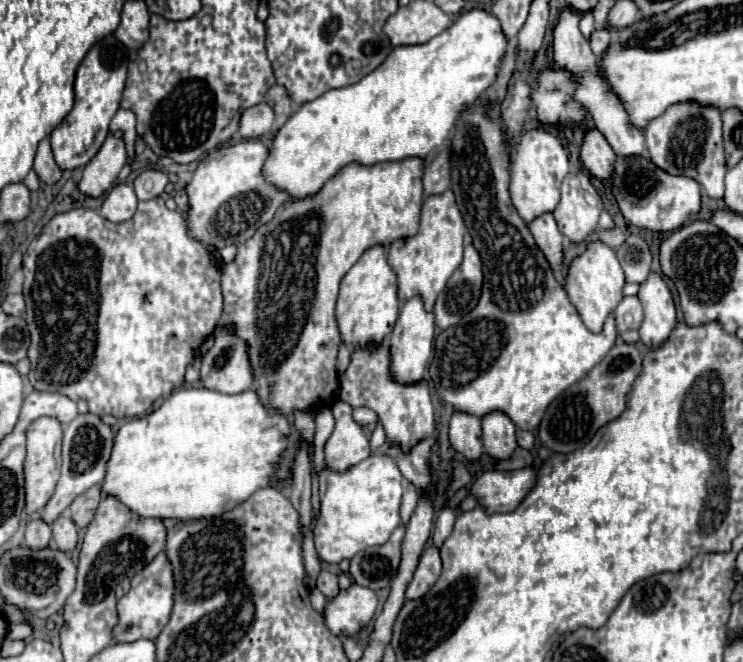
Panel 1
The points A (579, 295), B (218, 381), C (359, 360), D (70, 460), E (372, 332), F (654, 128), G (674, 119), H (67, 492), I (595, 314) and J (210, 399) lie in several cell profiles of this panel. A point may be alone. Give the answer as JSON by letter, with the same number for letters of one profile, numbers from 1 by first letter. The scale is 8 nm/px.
{"A":1,"B":2,"C":3,"D":4,"E":5,"F":6,"G":6,"H":4,"I":1,"J":7}

